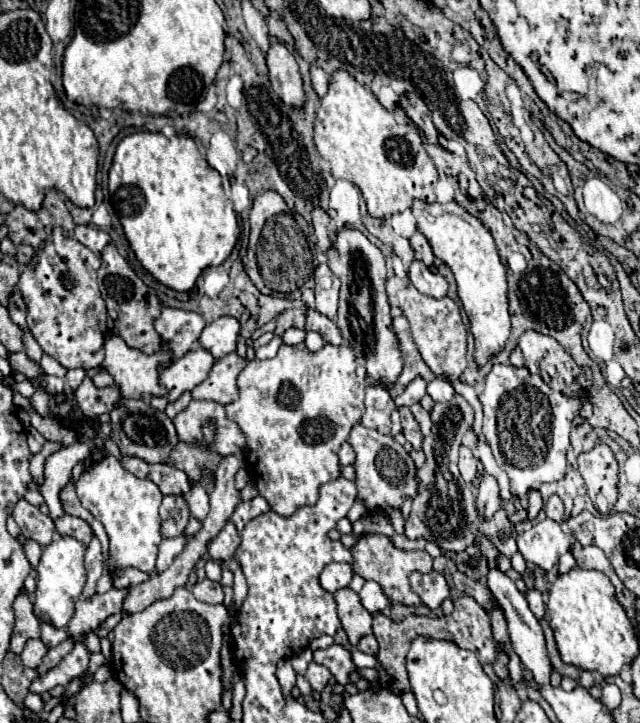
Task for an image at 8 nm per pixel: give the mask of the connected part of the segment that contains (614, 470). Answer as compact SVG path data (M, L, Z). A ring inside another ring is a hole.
M596 445L592 451L578 457L578 469L586 481L588 495L600 515L608 515L616 503L618 463L606 445Z

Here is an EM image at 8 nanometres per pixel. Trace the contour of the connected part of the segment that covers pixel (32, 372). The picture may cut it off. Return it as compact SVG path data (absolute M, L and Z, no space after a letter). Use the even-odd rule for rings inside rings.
M20 351L20 353L8 353L8 363L10 363L14 375L16 373L24 373L30 381L36 379L42 373L40 367L34 367L32 361L28 361L28 357L26 357L24 351Z

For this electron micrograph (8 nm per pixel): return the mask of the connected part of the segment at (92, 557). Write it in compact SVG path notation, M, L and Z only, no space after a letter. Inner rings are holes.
M92 539L92 543L86 547L86 557L84 557L84 565L88 571L88 581L84 587L84 597L90 597L96 593L96 581L100 579L102 571L104 571L104 559L102 559L102 551L100 551L100 541Z

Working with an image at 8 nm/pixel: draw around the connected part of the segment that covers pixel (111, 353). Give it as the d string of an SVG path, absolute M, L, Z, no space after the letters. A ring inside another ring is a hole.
M110 335L104 343L104 349L106 349L106 357L104 357L104 367L108 369L110 375L114 375L114 383L120 387L122 395L126 399L140 399L144 395L164 395L164 389L160 389L160 383L158 383L158 365L164 363L168 365L172 361L172 353L166 349L166 345L162 347L160 353L148 357L144 353L140 353L138 349L130 349L120 337L116 335Z

